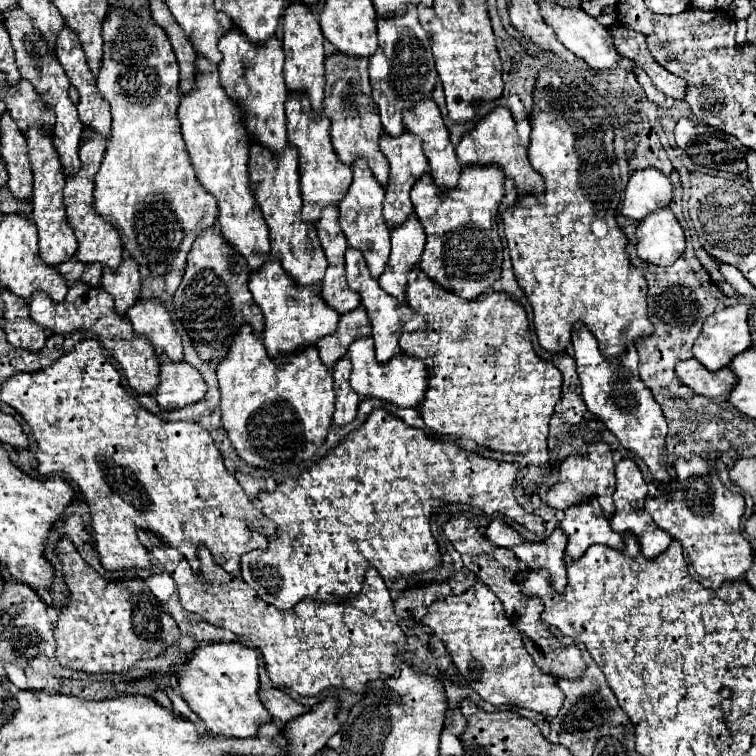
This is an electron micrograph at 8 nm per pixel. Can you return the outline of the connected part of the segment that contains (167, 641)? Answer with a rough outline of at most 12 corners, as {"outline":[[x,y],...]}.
{"outline":[[70,538],[62,666],[126,672],[180,630],[140,578],[108,580]]}

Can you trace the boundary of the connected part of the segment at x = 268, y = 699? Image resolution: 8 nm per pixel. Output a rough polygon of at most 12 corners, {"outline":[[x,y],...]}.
{"outline":[[260,684],[264,708],[280,722],[290,722],[306,708],[272,684]]}

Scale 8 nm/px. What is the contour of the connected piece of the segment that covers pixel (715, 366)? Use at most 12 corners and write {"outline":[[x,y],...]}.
{"outline":[[748,306],[706,318],[694,358],[712,372],[752,346]]}

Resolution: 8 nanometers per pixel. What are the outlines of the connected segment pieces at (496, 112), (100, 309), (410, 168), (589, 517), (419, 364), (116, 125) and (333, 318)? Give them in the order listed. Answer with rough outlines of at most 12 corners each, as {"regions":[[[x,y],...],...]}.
{"regions":[[[506,106],[466,132],[462,166],[498,164],[522,194],[542,194],[542,176]],[[72,284],[64,302],[30,296],[48,332],[88,330],[130,388],[154,394],[158,356],[102,286]],[[380,136],[390,162],[384,218],[388,228],[412,214],[410,190],[428,172],[422,140]],[[596,498],[570,506],[560,522],[566,552],[578,560],[592,544],[624,550]],[[370,336],[352,342],[360,396],[420,406],[428,372],[400,352],[378,364]],[[104,18],[94,206],[152,274],[216,224],[162,26]],[[270,256],[250,274],[264,346],[286,358],[336,330],[320,284],[300,288]]]}

